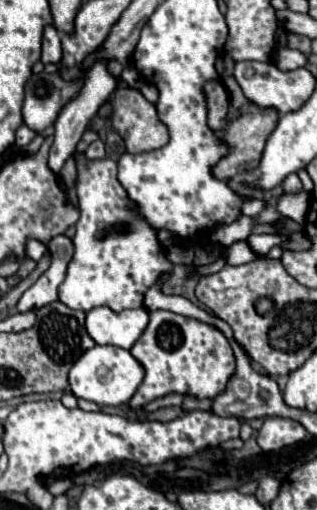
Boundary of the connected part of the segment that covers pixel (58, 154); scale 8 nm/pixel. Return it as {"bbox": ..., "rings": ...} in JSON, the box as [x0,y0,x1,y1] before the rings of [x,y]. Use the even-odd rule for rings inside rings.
{"bbox":[49,64,127,174],"rings":[[[97,64],[97,68],[93,68],[93,72],[89,72],[89,80],[85,80],[85,88],[81,90],[81,96],[77,96],[77,100],[71,100],[63,110],[61,116],[55,122],[55,136],[53,136],[53,146],[51,146],[51,154],[49,154],[49,168],[59,174],[65,160],[75,152],[77,142],[81,140],[89,120],[97,114],[97,110],[103,106],[103,102],[109,98],[109,94],[117,88],[117,86],[127,86],[125,82],[117,84],[115,78],[107,72],[105,64]]]}

